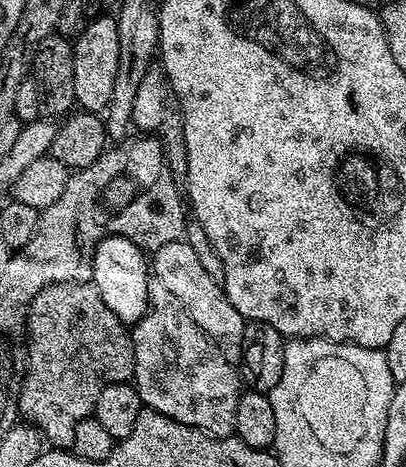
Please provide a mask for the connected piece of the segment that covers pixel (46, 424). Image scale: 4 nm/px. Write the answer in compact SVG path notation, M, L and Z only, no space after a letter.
M56 281L55 284L42 289L33 298L29 306L29 356L27 358L27 372L23 379L23 390L19 396L19 412L24 422L34 425L43 434L44 442L48 446L64 451L70 450L73 443L73 431L77 427L77 423L81 423L81 419L94 414L97 395L101 395L101 391L105 391L105 387L110 385L130 382L134 371L135 351L131 347L131 334L128 326L119 321L117 315L113 315L113 311L109 311L109 307L105 307L105 299L101 299L101 295L96 291L94 284L77 281Z

